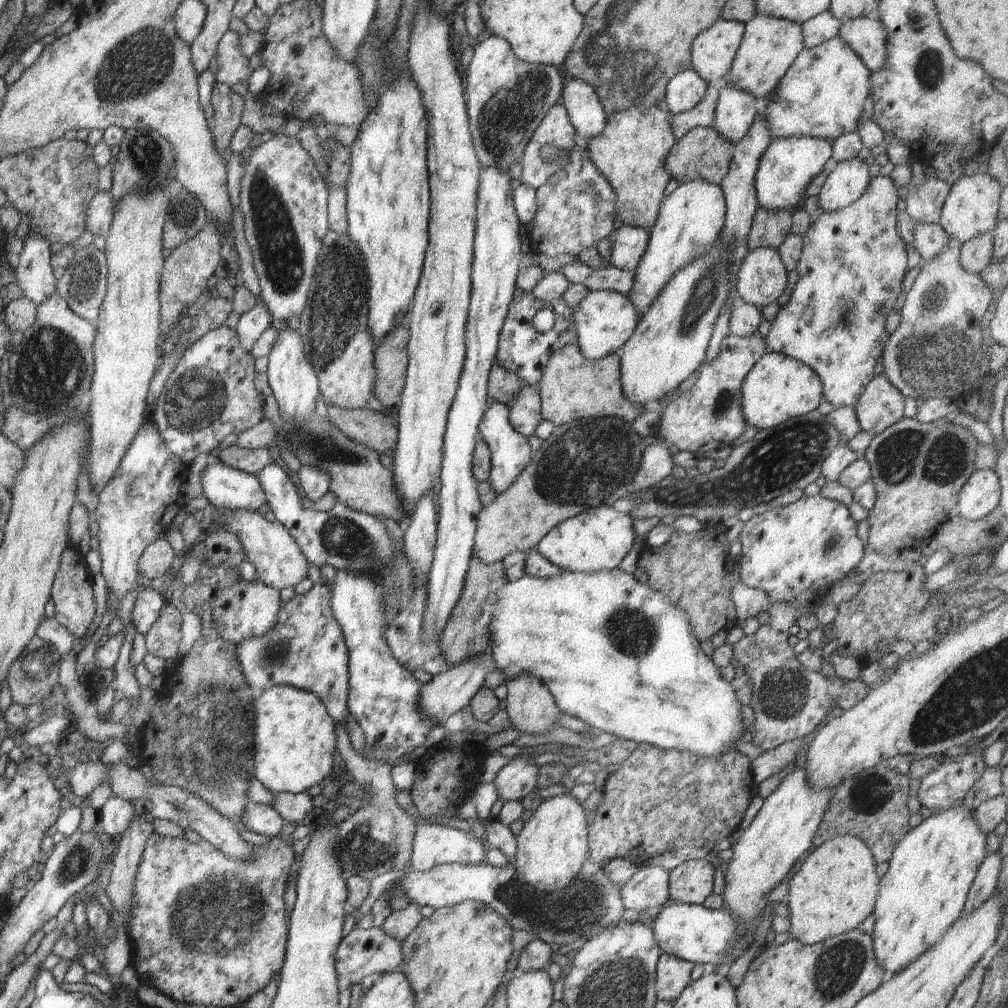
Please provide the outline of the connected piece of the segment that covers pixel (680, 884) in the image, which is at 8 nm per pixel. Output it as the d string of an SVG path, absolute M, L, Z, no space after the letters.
M698 855L669 871L669 898L676 903L702 905L714 890L716 863Z

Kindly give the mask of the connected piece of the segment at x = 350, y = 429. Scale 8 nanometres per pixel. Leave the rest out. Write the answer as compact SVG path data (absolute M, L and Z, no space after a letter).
M327 405L327 418L350 440L366 445L379 456L395 449L398 438L397 420L377 411L341 409Z

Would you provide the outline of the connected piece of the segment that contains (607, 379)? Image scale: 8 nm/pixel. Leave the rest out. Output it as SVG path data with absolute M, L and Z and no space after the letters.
M578 344L566 345L554 352L545 366L542 378L537 384L541 398L541 418L550 420L555 427L564 426L570 421L592 417L614 417L625 422L635 420L644 411L642 405L632 404L624 395L621 387L621 358L610 353L599 359L587 359Z

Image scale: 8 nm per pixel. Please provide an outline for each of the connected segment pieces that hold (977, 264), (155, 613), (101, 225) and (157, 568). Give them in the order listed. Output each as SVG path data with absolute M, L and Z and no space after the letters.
M986 233L968 240L960 247L960 264L969 273L980 275L993 258L993 236Z
M139 588L136 589L138 596L133 607L131 620L135 630L146 635L152 626L156 624L156 620L160 618L162 608L167 604L161 594L153 589Z
M97 192L88 205L85 230L97 236L106 236L113 221L113 197L109 193Z
M161 536L150 544L139 560L138 571L150 580L164 576L174 561L176 554L166 538Z

